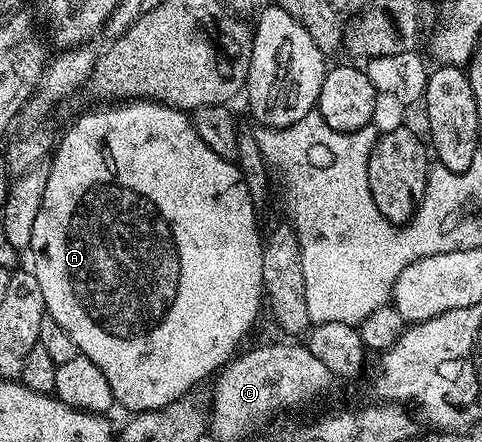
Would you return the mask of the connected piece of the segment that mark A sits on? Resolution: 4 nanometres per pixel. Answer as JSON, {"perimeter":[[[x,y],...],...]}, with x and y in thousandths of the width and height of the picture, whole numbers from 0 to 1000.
{"perimeter":[[[320,226],[230,235],[224,249],[189,249],[168,260],[133,303],[129,296],[102,357],[93,443],[85,452],[85,480],[77,480],[77,500],[68,507],[60,609],[77,624],[77,643],[85,643],[98,710],[118,724],[143,760],[151,760],[151,778],[160,778],[164,796],[218,842],[218,860],[226,860],[226,878],[234,878],[241,912],[272,928],[263,932],[324,928],[367,905],[373,891],[411,876],[419,867],[413,862],[434,853],[438,837],[463,837],[490,803],[496,771],[519,751],[537,710],[537,692],[541,701],[550,683],[541,624],[546,538],[541,525],[537,529],[529,475],[533,459],[517,443],[517,425],[494,373],[425,335],[394,265],[361,240],[342,240]]]}

